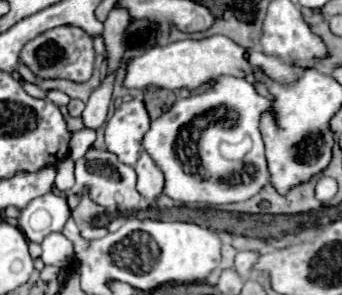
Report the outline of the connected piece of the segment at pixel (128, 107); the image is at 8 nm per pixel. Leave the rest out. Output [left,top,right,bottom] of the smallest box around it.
[106,97,150,165]

